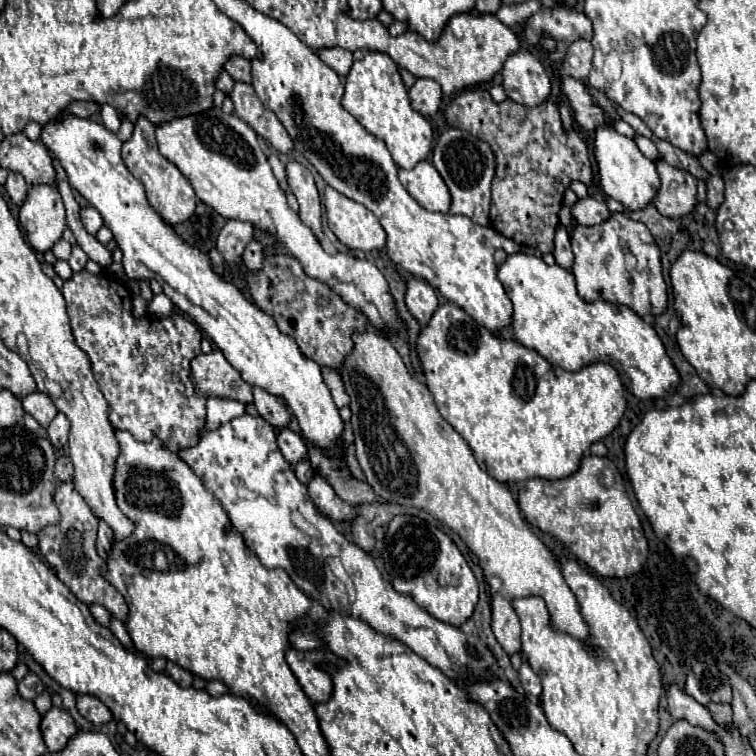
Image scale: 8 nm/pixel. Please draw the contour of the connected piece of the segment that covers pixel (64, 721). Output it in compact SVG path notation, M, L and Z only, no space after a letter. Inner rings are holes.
M50 708L42 716L42 736L50 752L62 750L78 732L74 718L64 708Z

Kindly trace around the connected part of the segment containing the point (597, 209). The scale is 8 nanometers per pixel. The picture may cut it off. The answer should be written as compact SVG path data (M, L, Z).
M584 198L584 200L578 200L576 206L572 206L572 216L576 218L578 224L584 224L584 226L594 226L594 224L600 224L604 220L610 218L610 210L606 208L604 202L598 202L596 198Z

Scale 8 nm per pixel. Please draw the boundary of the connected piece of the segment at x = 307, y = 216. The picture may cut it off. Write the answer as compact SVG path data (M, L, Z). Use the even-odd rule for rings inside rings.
M288 160L286 176L288 176L288 188L300 204L302 222L320 238L322 236L322 208L320 208L320 196L314 184L314 176L304 164L296 160Z

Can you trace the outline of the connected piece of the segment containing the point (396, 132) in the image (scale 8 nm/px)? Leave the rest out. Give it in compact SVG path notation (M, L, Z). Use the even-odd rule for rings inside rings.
M364 52L346 76L346 94L342 106L376 138L384 140L394 162L400 168L414 168L432 150L432 126L430 122L412 108L408 90L402 82L400 68L384 52Z

